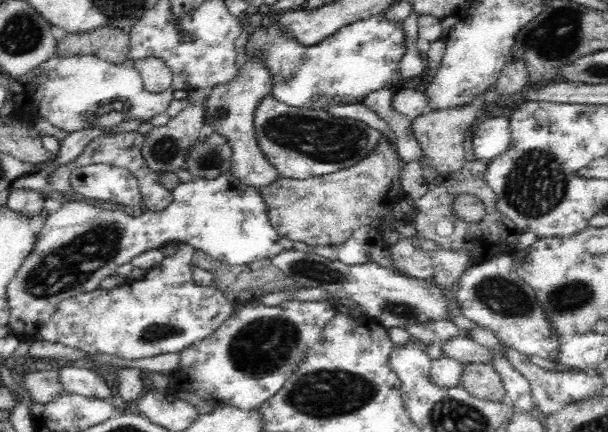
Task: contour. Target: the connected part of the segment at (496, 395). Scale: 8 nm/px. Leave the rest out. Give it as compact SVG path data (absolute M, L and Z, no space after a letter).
M467 363L460 382L477 398L491 402L507 401L503 379L495 365Z

